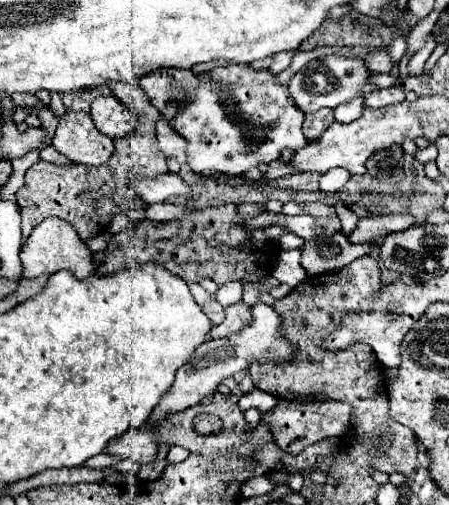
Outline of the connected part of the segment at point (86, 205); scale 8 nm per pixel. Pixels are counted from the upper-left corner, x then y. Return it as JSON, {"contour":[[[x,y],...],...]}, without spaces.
{"contour":[[[108,81],[108,87],[114,87],[118,99],[122,99],[138,119],[138,125],[128,137],[120,137],[114,141],[116,153],[110,157],[106,165],[88,167],[88,165],[54,165],[48,161],[34,163],[24,177],[24,187],[16,193],[16,203],[22,213],[22,237],[28,237],[30,231],[46,217],[60,217],[66,223],[74,225],[80,233],[82,241],[96,237],[98,233],[108,229],[112,215],[118,211],[126,211],[130,207],[144,207],[146,203],[138,197],[134,189],[124,189],[124,183],[130,183],[136,175],[156,177],[166,173],[166,157],[160,153],[154,137],[154,123],[160,113],[148,101],[148,95],[140,89],[140,85],[124,85],[124,81]]]}

